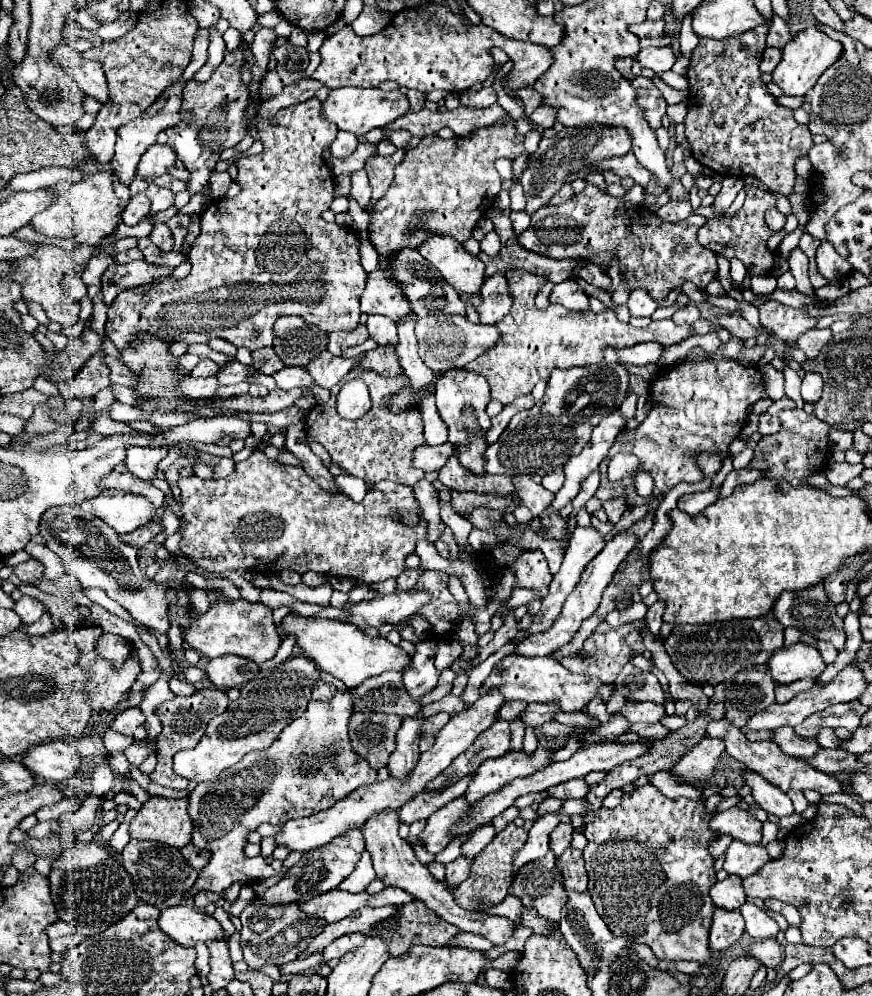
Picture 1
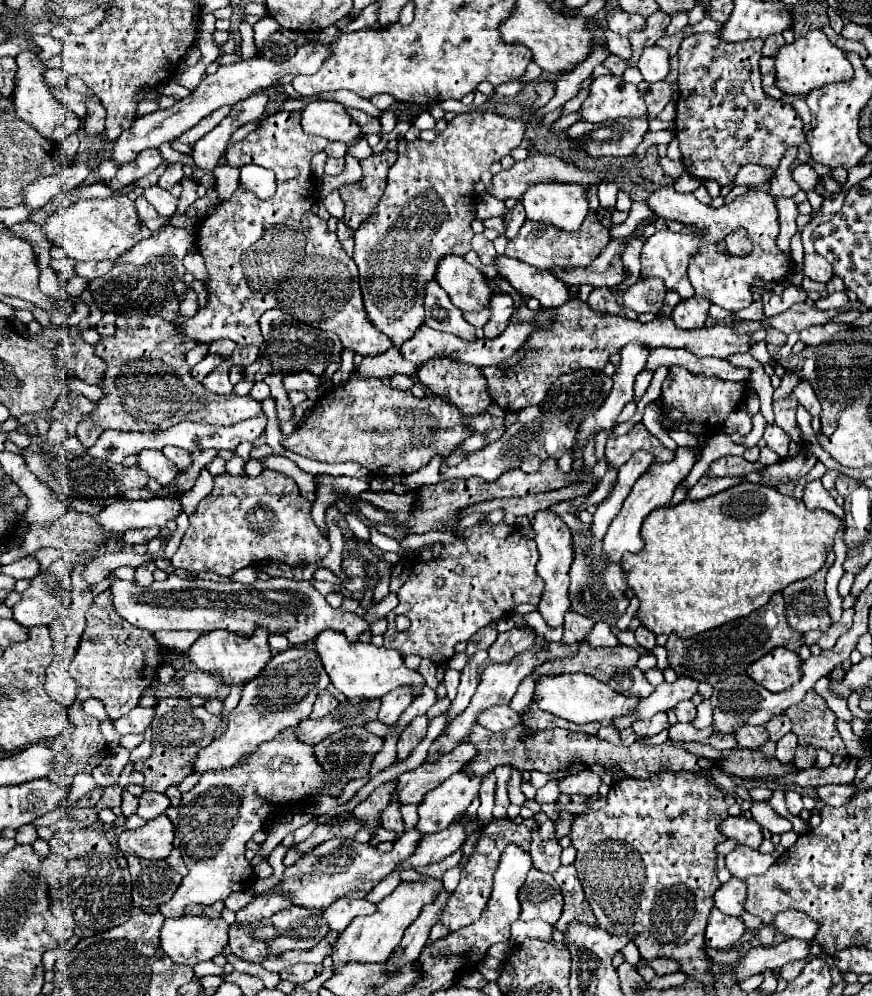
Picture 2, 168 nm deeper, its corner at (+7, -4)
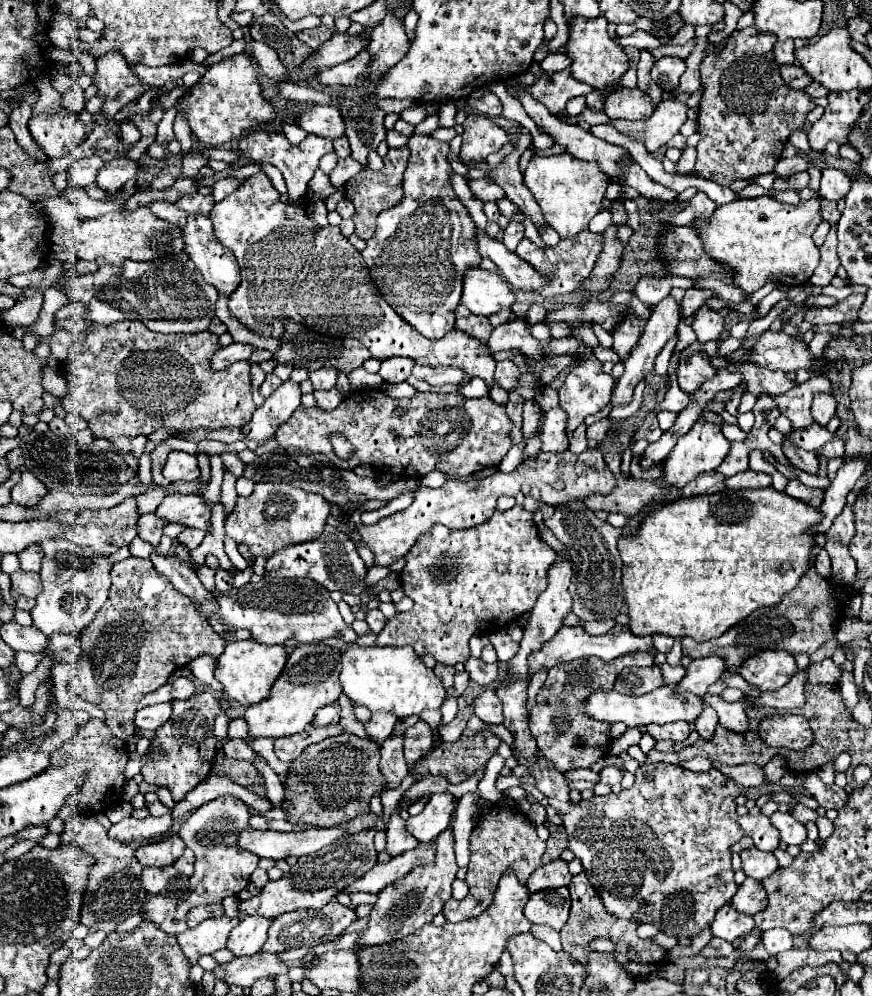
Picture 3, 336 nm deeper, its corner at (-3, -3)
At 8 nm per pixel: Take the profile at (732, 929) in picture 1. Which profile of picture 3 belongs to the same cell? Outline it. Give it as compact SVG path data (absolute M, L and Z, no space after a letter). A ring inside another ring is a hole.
M725 905L717 911L713 923L711 923L711 931L715 937L725 939L729 943L737 941L739 937L745 937L751 929L755 927L755 921L751 915L743 915L737 913L733 905Z

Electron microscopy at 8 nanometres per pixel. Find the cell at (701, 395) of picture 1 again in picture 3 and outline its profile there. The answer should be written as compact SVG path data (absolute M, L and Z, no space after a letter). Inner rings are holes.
M693 353L681 359L679 369L677 369L677 379L679 379L679 387L685 393L693 393L699 389L699 385L703 385L705 381L709 381L713 377L715 369L711 365L711 357L705 353Z

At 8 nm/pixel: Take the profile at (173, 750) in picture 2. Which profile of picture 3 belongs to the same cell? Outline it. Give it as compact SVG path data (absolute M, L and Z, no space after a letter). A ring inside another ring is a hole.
M213 691L195 693L187 701L173 701L171 719L157 729L157 737L151 743L151 749L155 747L163 749L163 759L157 763L143 765L141 769L143 779L155 787L167 787L175 803L185 799L185 793L191 791L201 781L205 781L215 765L217 739L213 737L213 721L219 713L221 713L219 697Z

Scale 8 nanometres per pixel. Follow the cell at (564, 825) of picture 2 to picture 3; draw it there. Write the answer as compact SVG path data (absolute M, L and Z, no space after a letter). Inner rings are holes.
M559 825L559 829L555 833L551 833L551 837L547 841L547 851L543 855L541 865L555 861L565 851L565 847L567 847L567 839L565 839L565 833L563 833L563 825Z

